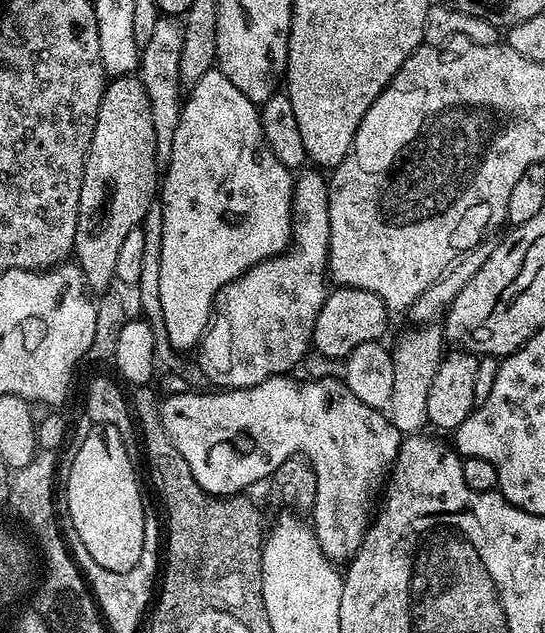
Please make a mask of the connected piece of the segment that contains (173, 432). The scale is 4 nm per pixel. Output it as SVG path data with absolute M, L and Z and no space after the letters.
M277 376L275 378L266 378L258 384L246 386L241 390L224 388L219 392L212 392L216 394L190 393L169 393L165 397L165 402L163 399L159 403L160 423L166 428L170 440L174 440L174 448L178 448L178 452L182 452L182 460L186 460L186 464L190 464L190 472L194 472L194 480L198 480L201 488L208 494L236 496L247 491L244 490L247 486L252 486L255 482L262 481L263 478L271 479L286 459L293 456L303 456L308 459L309 464L314 468L314 476L316 477L316 495L310 507L310 513L312 513L310 525L316 535L318 544L322 548L324 555L334 564L344 564L351 560L358 552L358 548L364 539L364 533L368 531L370 519L373 517L374 505L372 506L372 501L375 498L377 501L378 495L381 493L382 487L385 485L395 463L396 454L400 451L401 432L398 428L394 428L394 424L388 419L387 413L370 408L370 404L362 404L362 400L358 400L358 396L354 396L354 392L350 392L348 385L339 377L320 378L317 382L295 382L292 376Z

